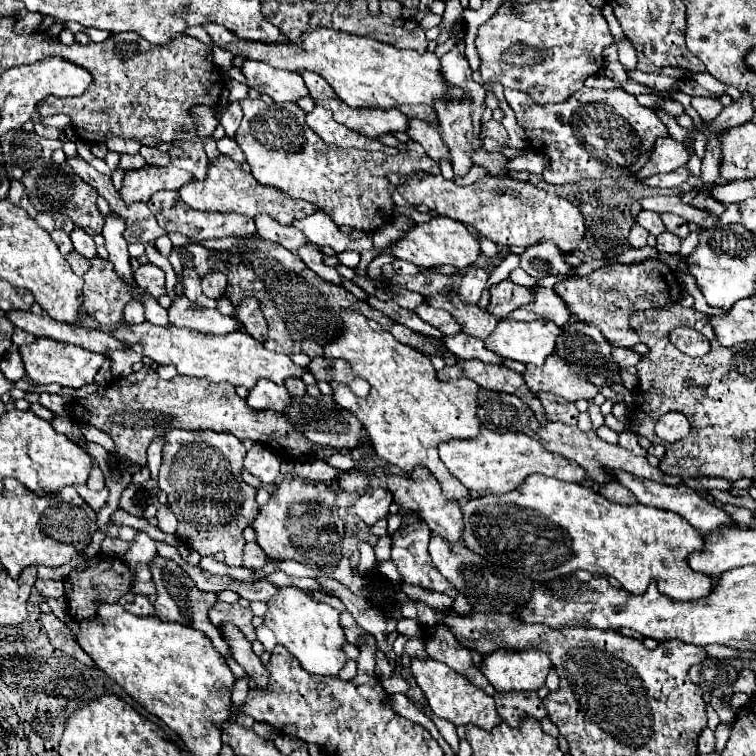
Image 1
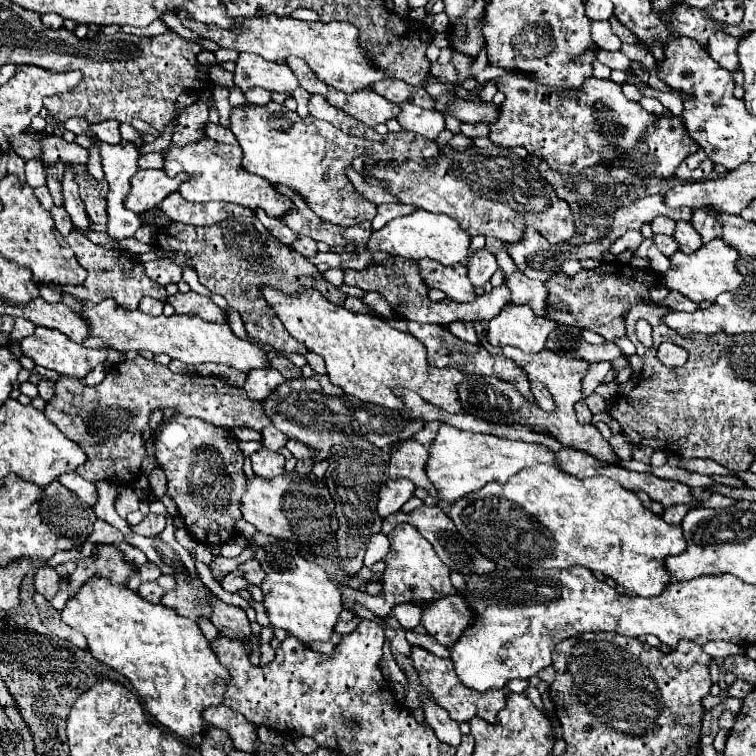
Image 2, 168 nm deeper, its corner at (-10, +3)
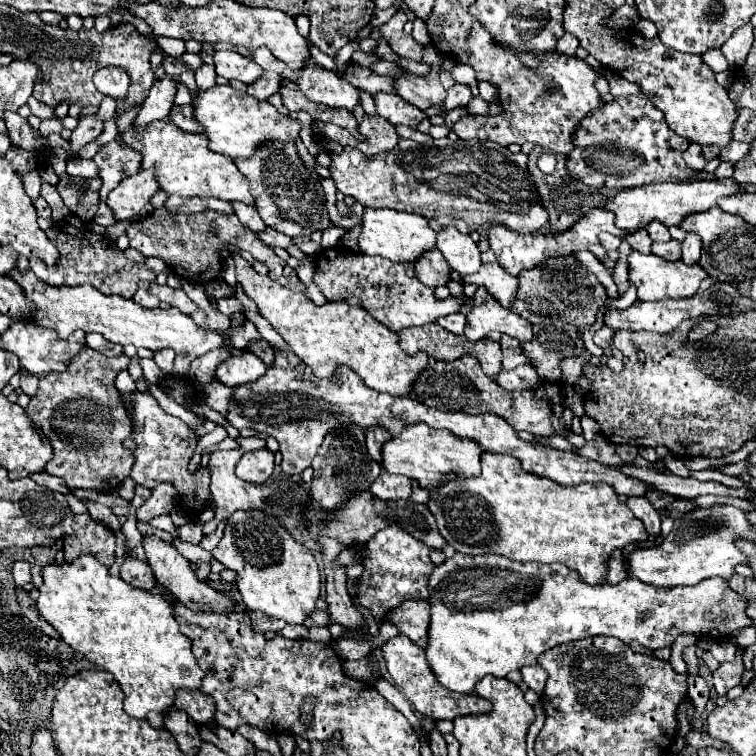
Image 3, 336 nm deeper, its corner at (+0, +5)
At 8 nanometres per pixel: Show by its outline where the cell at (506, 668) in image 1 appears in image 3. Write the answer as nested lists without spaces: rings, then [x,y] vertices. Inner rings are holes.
[[[453,553],[429,575],[427,601],[431,605],[431,619],[425,657],[437,681],[457,693],[471,693],[485,675],[507,677],[509,671],[519,671],[525,665],[537,665],[537,657],[541,653],[575,639],[585,639],[587,635],[615,637],[625,645],[639,641],[649,649],[661,649],[671,647],[681,633],[703,633],[721,639],[731,637],[735,631],[751,625],[749,617],[745,617],[745,603],[741,603],[741,597],[737,597],[737,593],[729,589],[729,583],[723,577],[713,577],[693,587],[671,589],[657,589],[653,585],[637,581],[635,577],[625,577],[617,585],[611,585],[607,581],[599,585],[585,585],[577,581],[577,573],[561,563],[523,563],[495,553]]]

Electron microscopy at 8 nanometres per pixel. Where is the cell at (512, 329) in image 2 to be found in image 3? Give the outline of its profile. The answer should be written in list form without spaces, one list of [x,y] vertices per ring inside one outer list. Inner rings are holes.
[[[477,289],[473,295],[473,307],[467,313],[465,337],[471,341],[479,341],[493,331],[515,337],[521,343],[531,341],[531,337],[533,337],[529,321],[525,321],[517,313],[497,305],[497,301],[493,301],[493,297],[489,297],[489,293],[485,293],[485,289]]]

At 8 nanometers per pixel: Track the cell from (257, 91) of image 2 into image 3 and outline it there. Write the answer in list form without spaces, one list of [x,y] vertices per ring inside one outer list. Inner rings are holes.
[[[265,71],[265,73],[261,75],[261,79],[257,79],[255,83],[251,83],[251,85],[247,87],[247,93],[249,93],[251,97],[263,101],[263,99],[269,99],[273,93],[277,93],[281,85],[283,85],[283,77],[281,77],[281,75],[273,73],[273,71]]]

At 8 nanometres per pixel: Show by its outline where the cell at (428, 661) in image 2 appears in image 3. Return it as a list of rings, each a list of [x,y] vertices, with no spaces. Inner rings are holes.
[[[397,635],[391,641],[387,641],[383,647],[383,659],[387,663],[387,671],[393,677],[395,685],[399,689],[403,689],[405,697],[411,701],[411,705],[415,709],[419,709],[421,715],[437,721],[437,719],[455,719],[461,715],[479,715],[479,713],[489,713],[491,711],[491,701],[477,697],[475,693],[453,693],[449,689],[445,689],[437,677],[433,677],[433,671],[429,669],[429,663],[425,661],[425,653],[423,649],[417,649],[417,645],[413,645],[413,641],[409,641],[409,637],[405,635]]]

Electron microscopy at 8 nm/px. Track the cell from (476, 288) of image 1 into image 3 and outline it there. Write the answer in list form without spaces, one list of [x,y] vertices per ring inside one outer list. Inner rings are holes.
[[[443,227],[437,231],[437,249],[459,275],[477,273],[481,265],[481,253],[471,235],[459,233],[455,227]]]

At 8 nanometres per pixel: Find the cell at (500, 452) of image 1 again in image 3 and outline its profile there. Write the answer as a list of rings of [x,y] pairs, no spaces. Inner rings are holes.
[[[409,425],[397,437],[391,437],[381,447],[381,467],[391,475],[405,475],[409,479],[419,481],[423,489],[437,489],[445,477],[475,477],[481,473],[479,457],[483,449],[475,445],[475,441],[461,441],[453,437],[453,433],[445,433],[441,429],[429,429],[427,425]]]

